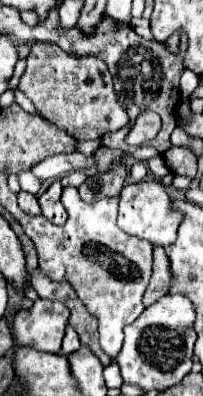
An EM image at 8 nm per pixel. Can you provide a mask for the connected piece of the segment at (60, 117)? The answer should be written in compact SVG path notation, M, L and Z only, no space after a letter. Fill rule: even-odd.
M36 41L26 58L26 70L18 88L46 120L78 140L102 138L106 132L120 130L128 124L128 114L118 104L112 74L102 58L64 52L58 44Z

